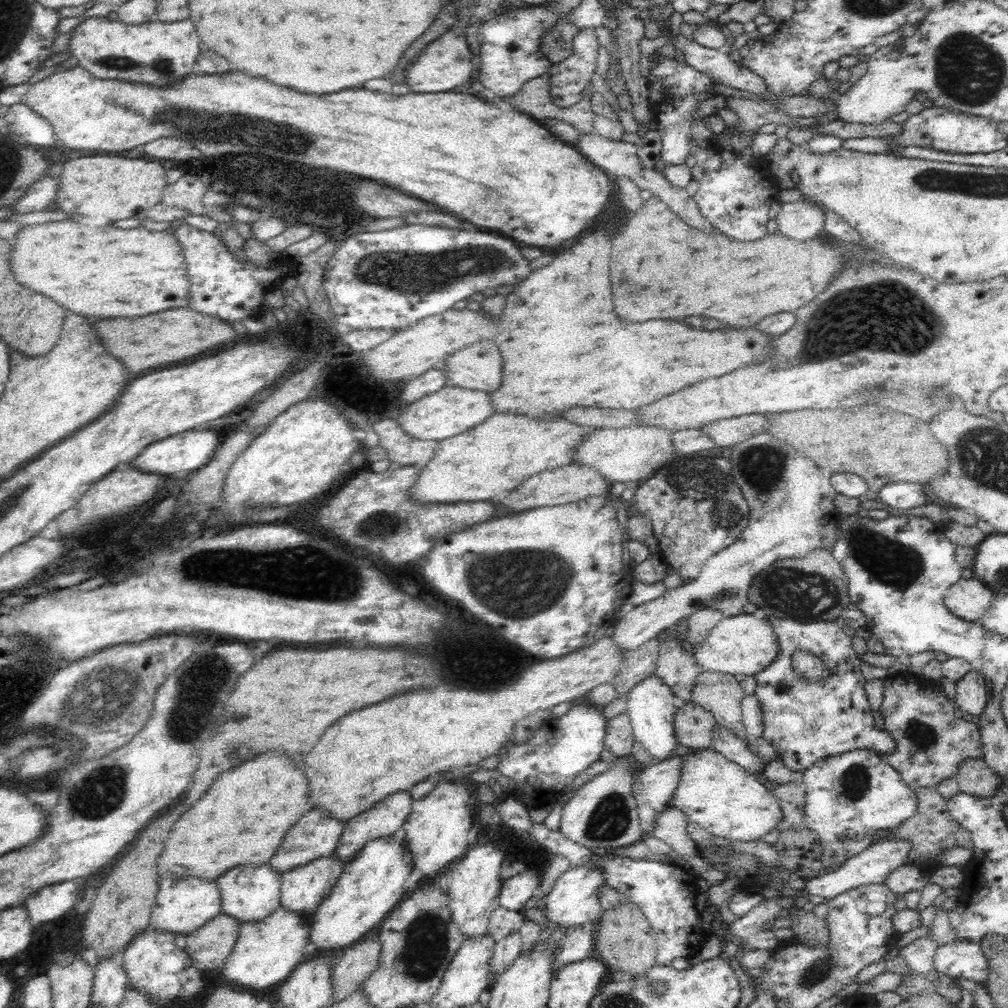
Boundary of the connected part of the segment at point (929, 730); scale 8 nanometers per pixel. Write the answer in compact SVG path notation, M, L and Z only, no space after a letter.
M906 671L886 678L880 711L884 719L884 729L894 738L896 746L892 754L880 755L886 764L900 773L902 780L914 792L921 787L937 787L942 780L955 778L964 760L984 756L981 728L973 721L963 720L954 706L954 701L944 695L942 690L932 686L928 680L924 680L924 677L918 680L916 675Z

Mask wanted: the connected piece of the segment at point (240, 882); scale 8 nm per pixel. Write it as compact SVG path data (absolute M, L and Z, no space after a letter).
M270 863L262 866L234 866L216 880L220 889L220 912L232 916L240 924L258 922L274 912L281 905L281 876Z

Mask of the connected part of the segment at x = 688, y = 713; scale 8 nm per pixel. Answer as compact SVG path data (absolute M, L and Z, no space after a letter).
M692 701L681 703L674 714L674 733L678 744L695 749L711 748L712 734L719 726L716 717Z

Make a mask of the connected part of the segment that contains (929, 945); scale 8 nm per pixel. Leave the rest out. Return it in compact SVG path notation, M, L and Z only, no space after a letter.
M926 936L899 949L899 955L905 959L913 975L929 974L935 970L933 958L938 947L936 942Z

